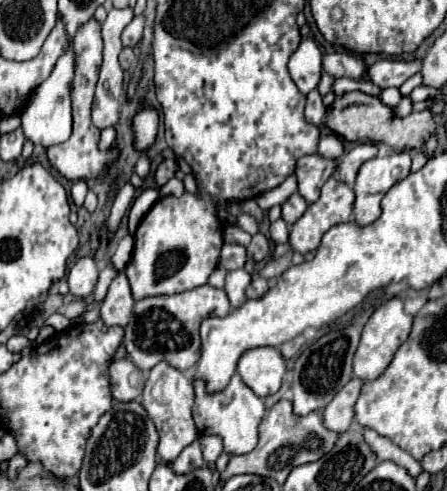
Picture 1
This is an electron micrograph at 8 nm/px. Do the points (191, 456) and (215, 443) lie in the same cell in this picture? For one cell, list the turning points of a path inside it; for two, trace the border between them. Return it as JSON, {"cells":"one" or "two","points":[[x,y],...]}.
{"cells":"two","points":[[198,440],[202,449],[203,459],[206,461],[207,465]]}

